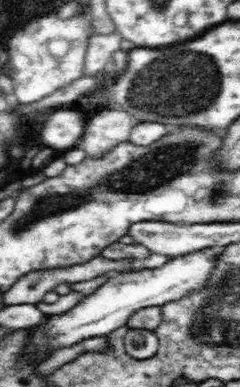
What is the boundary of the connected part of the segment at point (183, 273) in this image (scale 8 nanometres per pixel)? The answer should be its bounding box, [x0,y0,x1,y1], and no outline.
[33,248,221,355]

